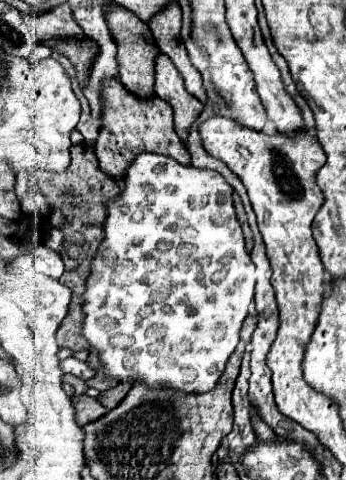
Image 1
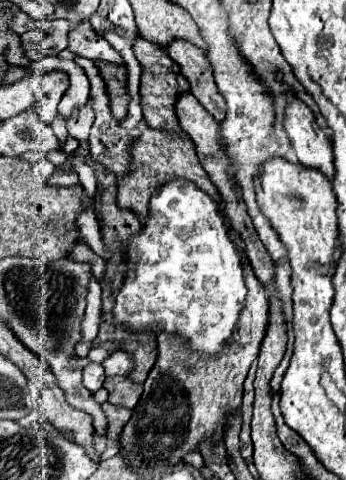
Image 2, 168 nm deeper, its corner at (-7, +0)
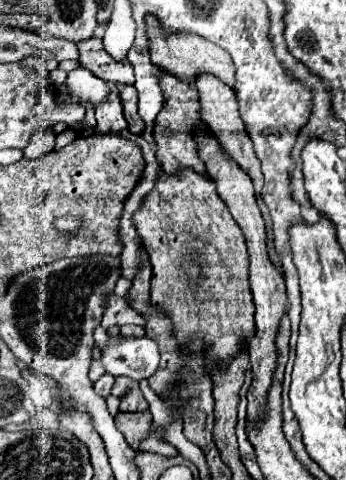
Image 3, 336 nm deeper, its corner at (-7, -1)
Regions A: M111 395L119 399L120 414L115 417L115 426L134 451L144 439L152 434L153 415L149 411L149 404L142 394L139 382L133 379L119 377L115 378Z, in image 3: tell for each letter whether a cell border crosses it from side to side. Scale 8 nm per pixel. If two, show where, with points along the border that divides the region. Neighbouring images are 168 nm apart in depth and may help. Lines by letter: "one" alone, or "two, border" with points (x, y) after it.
A: two, border (148, 410), (134, 412), (121, 412)

